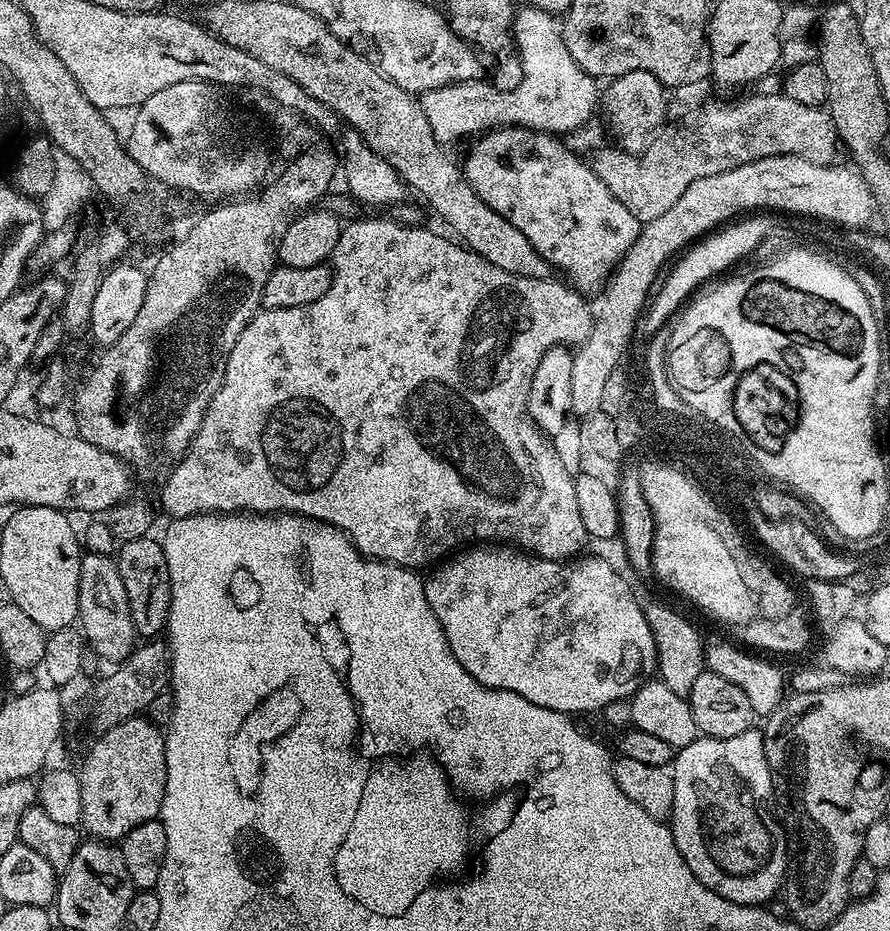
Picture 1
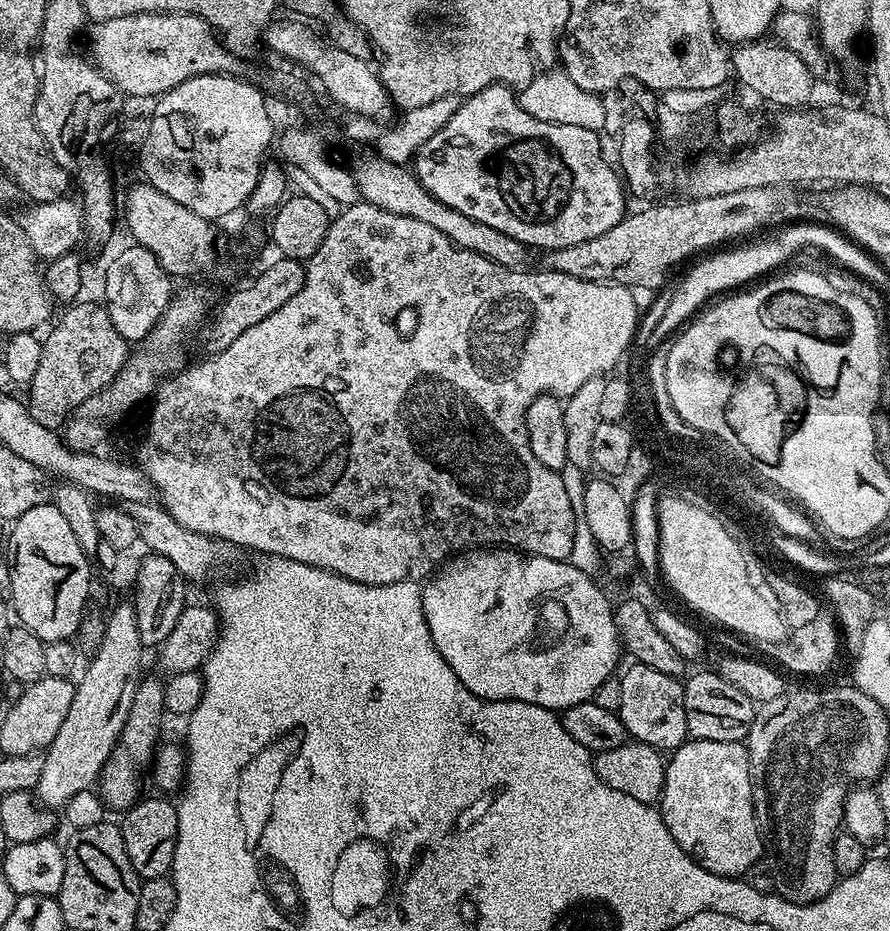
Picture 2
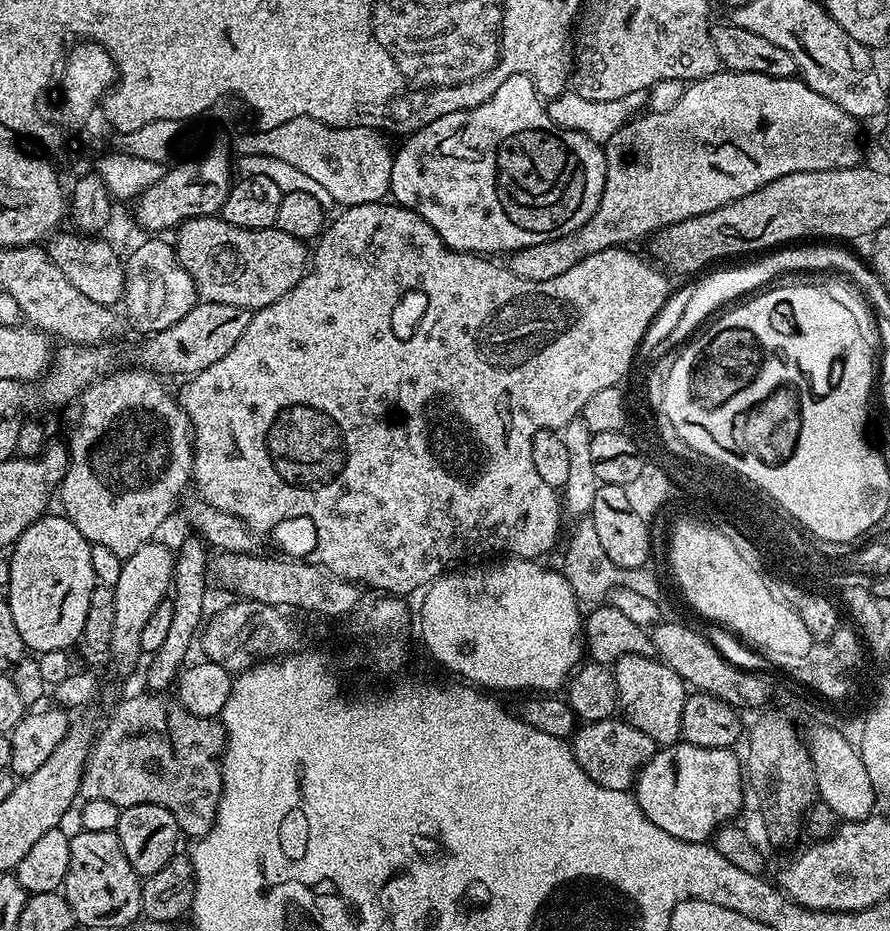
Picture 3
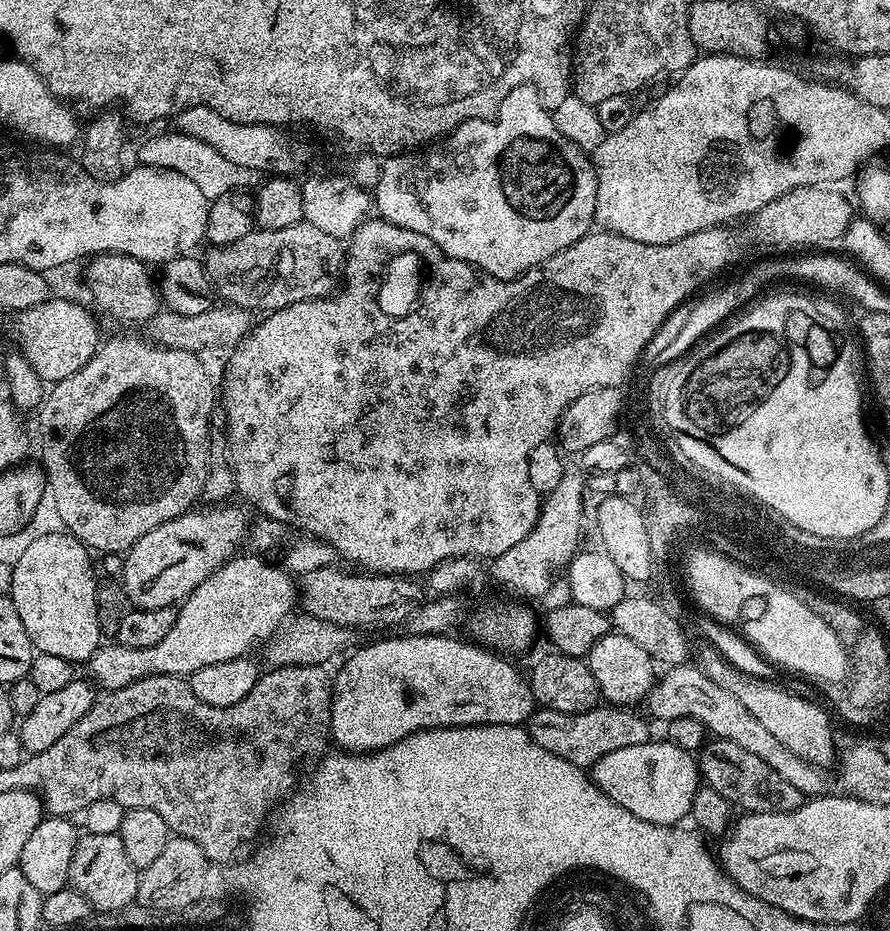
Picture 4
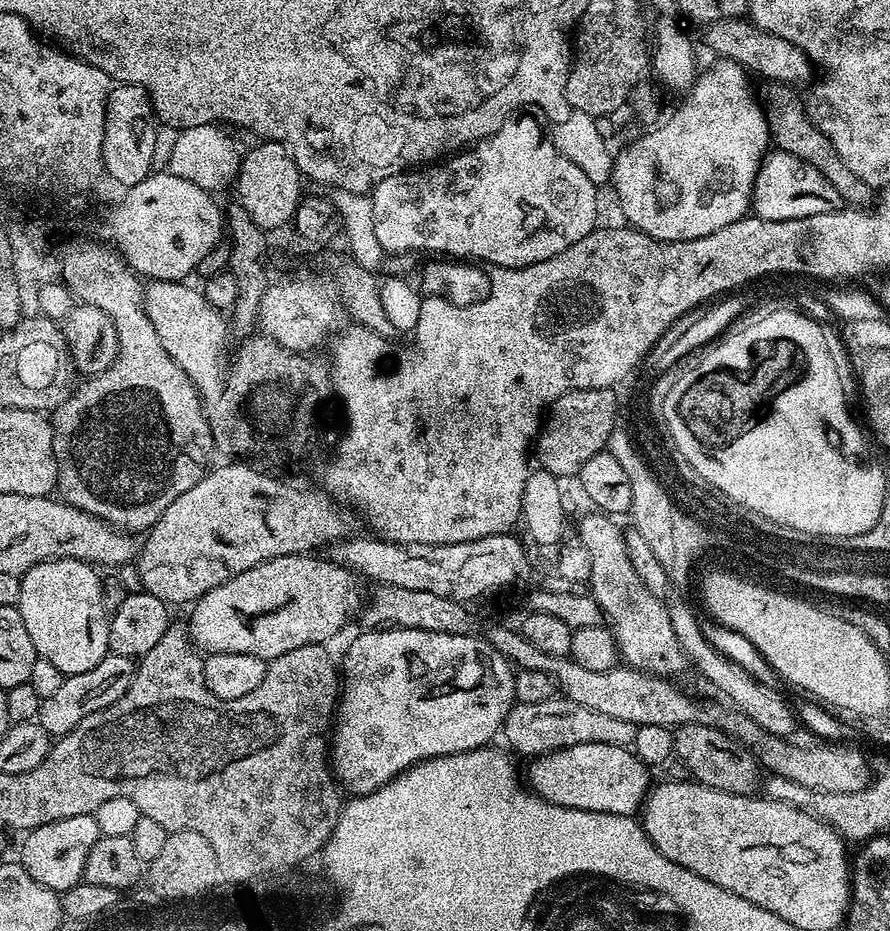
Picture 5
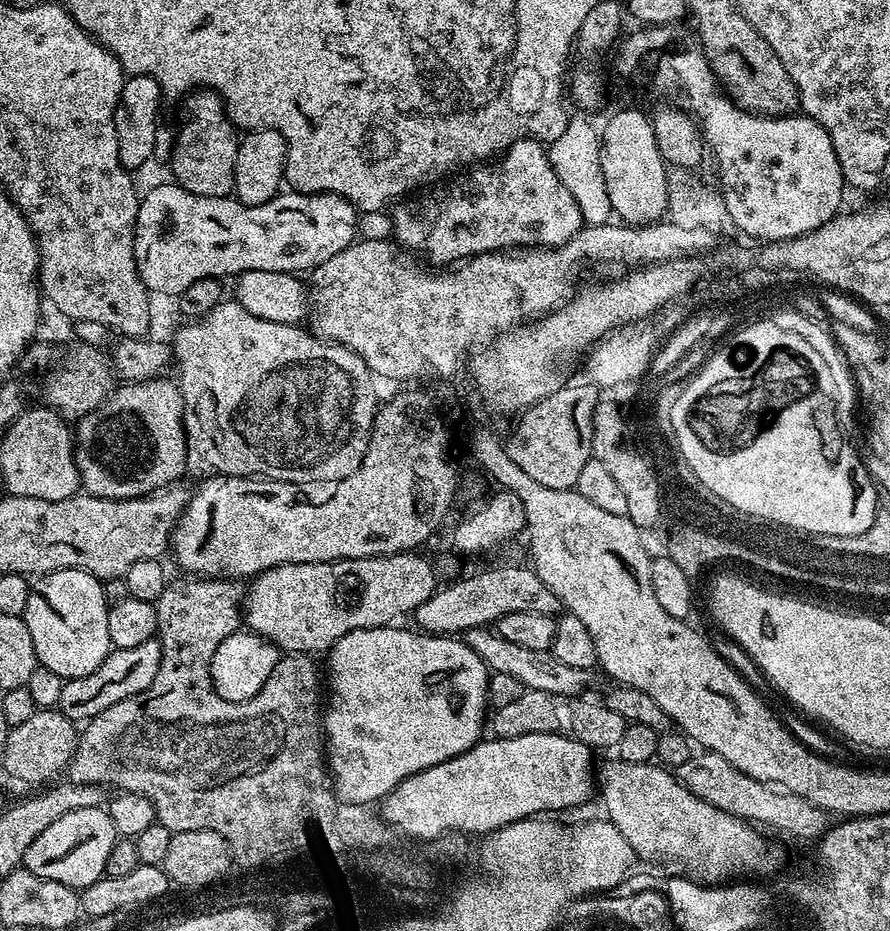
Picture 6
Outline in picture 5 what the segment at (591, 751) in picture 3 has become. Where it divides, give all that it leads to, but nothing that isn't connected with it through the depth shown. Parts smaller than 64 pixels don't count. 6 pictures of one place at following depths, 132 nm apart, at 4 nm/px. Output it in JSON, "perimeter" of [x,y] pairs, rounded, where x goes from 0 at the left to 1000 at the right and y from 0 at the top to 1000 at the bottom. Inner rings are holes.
{"perimeter":[[[619,750],[590,757],[576,756],[573,767],[569,767],[564,783],[564,791],[571,794],[572,801],[570,800],[570,802],[576,809],[585,808],[587,811],[593,812],[592,814],[601,814],[611,812],[616,808],[625,808],[628,803],[654,801],[658,797],[676,797],[700,803],[709,801],[712,797],[716,779],[699,776],[699,771],[672,767],[672,763],[662,763],[658,758],[649,758],[649,754],[644,752],[628,751]]]}

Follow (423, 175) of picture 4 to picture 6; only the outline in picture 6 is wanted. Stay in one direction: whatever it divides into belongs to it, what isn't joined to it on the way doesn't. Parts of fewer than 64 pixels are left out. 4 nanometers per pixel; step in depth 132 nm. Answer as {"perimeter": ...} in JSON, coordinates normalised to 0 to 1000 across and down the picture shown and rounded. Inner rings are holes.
{"perimeter":[[[597,148],[578,151],[556,174],[527,179],[473,205],[466,213],[451,214],[439,224],[438,233],[444,261],[460,272],[482,275],[487,279],[484,282],[490,286],[508,286],[531,275],[540,275],[544,271],[629,266],[637,258],[645,256],[645,251],[654,244],[649,221],[616,173],[612,156]]]}

